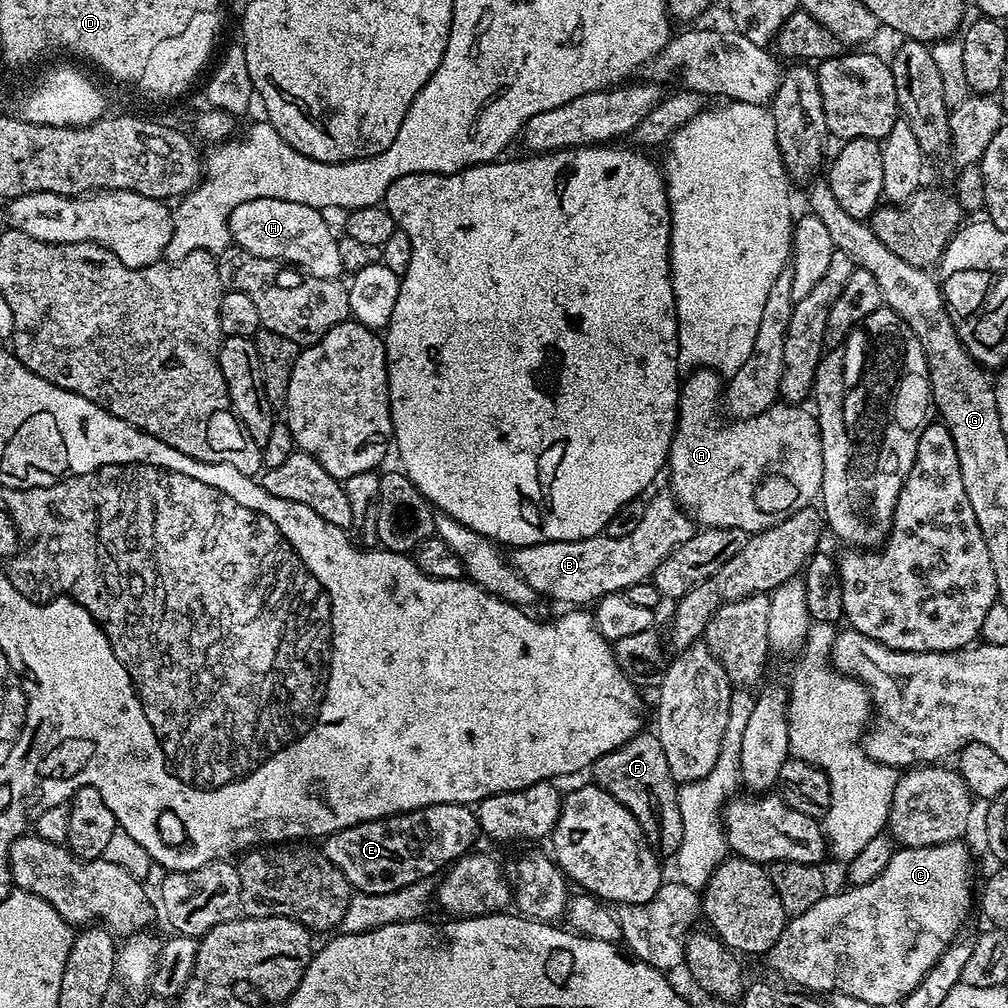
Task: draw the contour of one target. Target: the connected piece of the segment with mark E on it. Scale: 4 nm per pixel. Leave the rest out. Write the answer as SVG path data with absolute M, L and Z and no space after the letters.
M431 804L332 832L323 837L322 851L356 892L377 896L435 877L435 872L443 873L475 845L472 843L480 835L477 813L469 805Z

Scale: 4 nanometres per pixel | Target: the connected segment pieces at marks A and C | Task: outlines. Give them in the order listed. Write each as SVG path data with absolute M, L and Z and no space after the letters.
M697 368L691 373L692 377L683 381L680 389L680 410L676 413L676 433L672 439L672 445L668 451L667 471L672 471L671 495L675 496L680 507L689 510L690 515L697 525L710 528L740 528L746 534L761 532L770 526L780 523L785 516L791 512L797 512L809 507L813 503L812 499L820 496L820 487L823 482L823 446L820 441L820 427L816 424L816 417L811 411L807 412L807 407L789 404L787 402L777 402L762 414L752 416L748 420L733 419L732 424L724 424L720 428L720 420L716 417L716 404L722 400L722 376L721 373L710 368Z
M951 842L948 844L934 844L925 848L900 848L893 851L890 858L890 866L886 866L886 870L882 870L882 874L878 874L878 878L868 880L867 882L857 883L856 888L852 888L849 892L840 892L837 896L825 894L821 900L814 906L810 906L810 910L806 910L806 914L798 914L791 917L785 923L782 934L778 938L778 942L774 942L774 946L766 953L768 964L776 972L781 972L788 979L793 980L793 985L801 986L803 989L809 990L814 994L831 994L841 992L842 994L854 994L854 998L863 998L865 1002L870 1002L874 1006L880 1004L899 1005L900 1001L914 990L914 986L918 986L922 982L922 978L932 969L945 952L949 951L952 939L956 936L956 931L964 924L964 915L968 912L968 907L973 907L974 894L972 898L972 856L968 853L968 848L964 842Z

